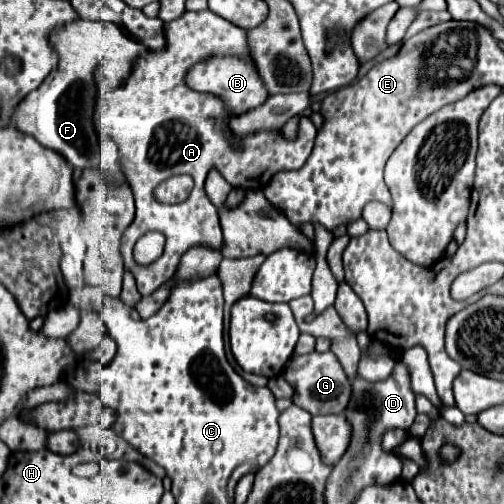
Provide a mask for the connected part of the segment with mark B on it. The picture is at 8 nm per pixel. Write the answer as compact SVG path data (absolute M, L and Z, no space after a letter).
M213 55L213 57L207 57L207 61L199 61L195 63L187 75L185 75L185 83L187 87L191 87L193 91L201 91L201 93L211 93L215 97L219 97L229 113L233 117L239 117L259 105L263 105L269 97L269 91L257 71L257 67L247 59L243 57L229 57L229 55Z

